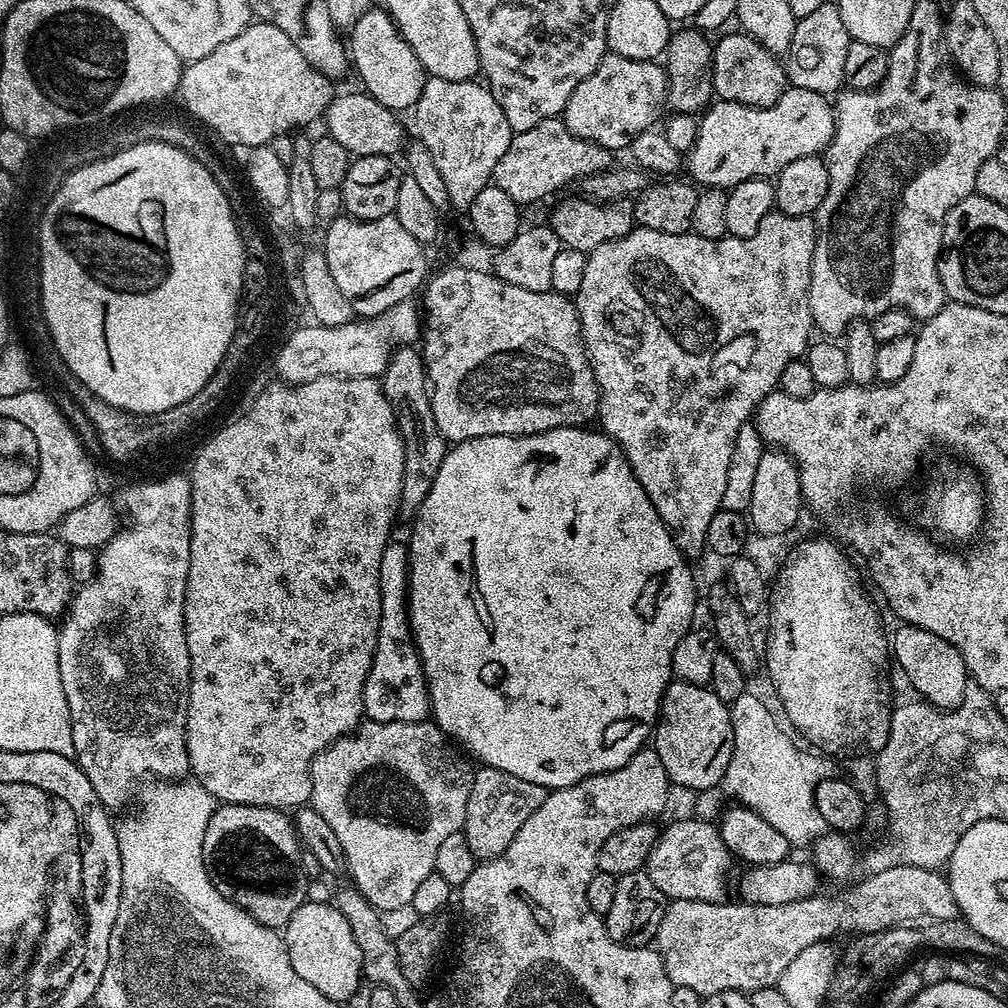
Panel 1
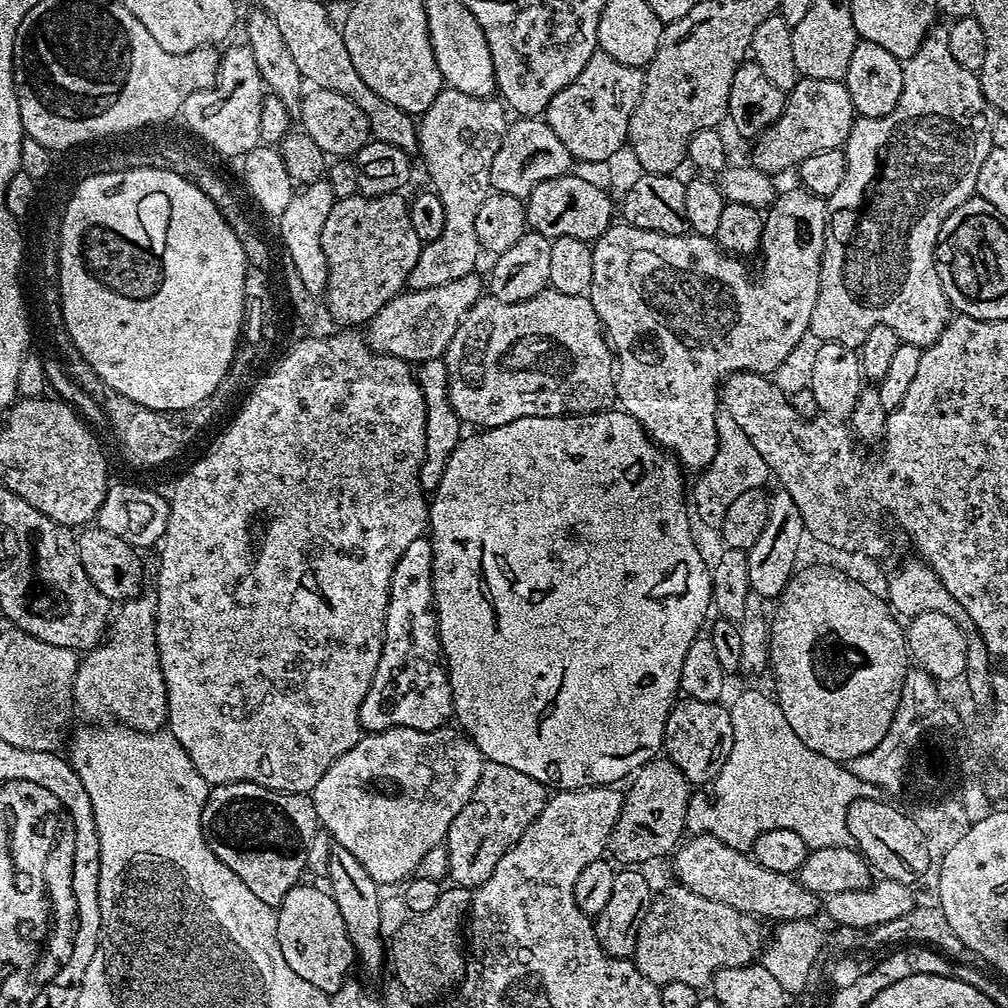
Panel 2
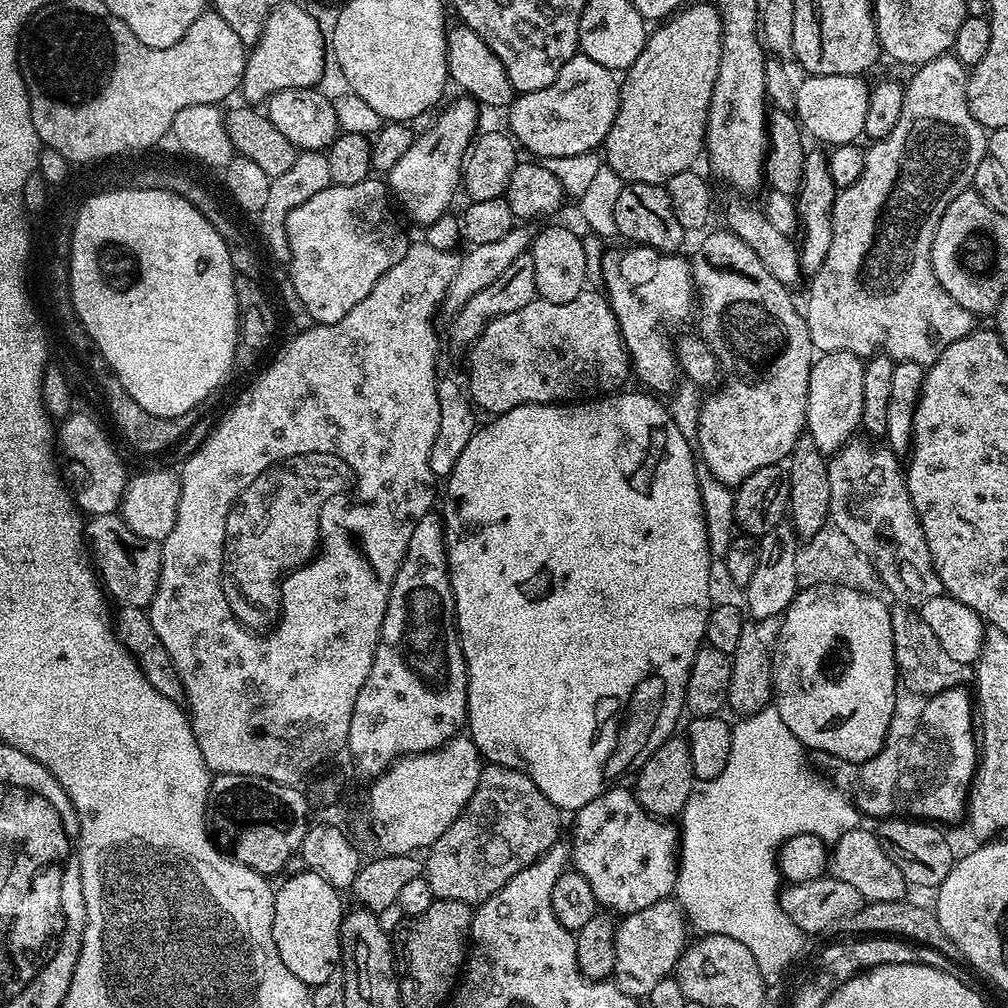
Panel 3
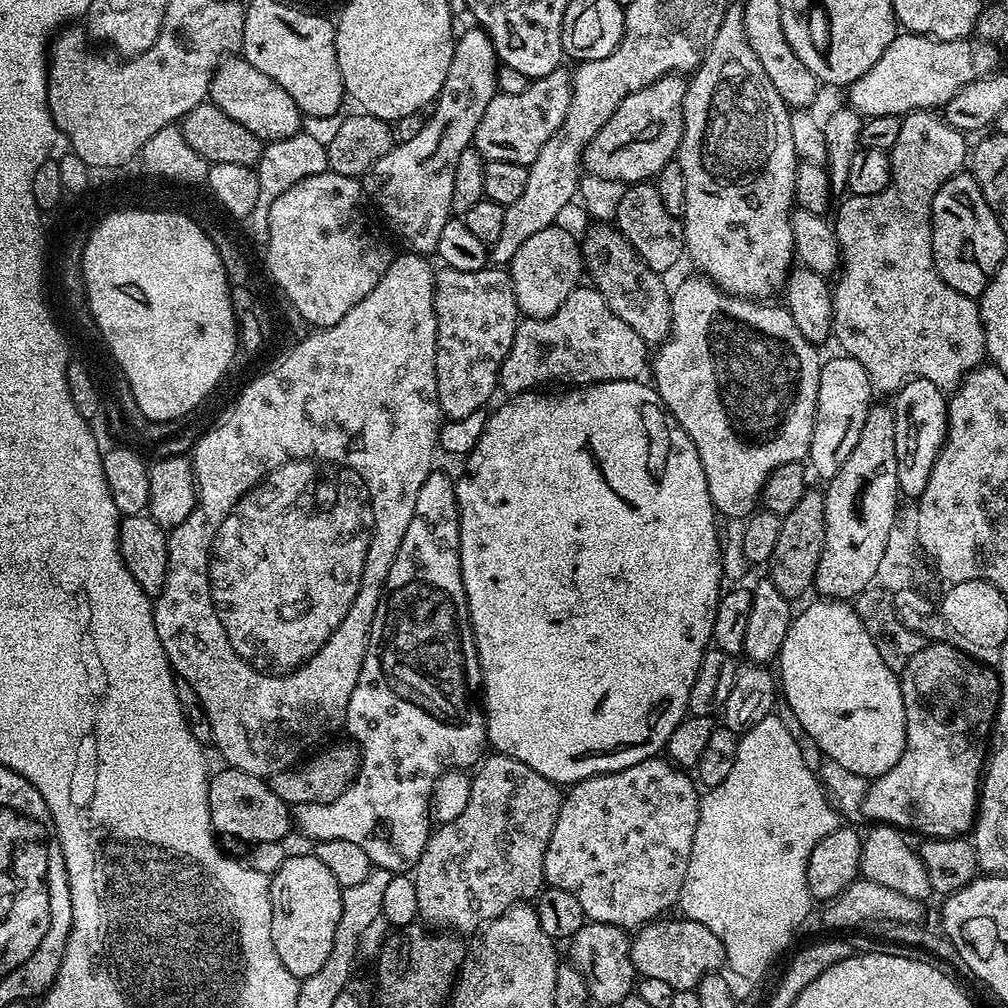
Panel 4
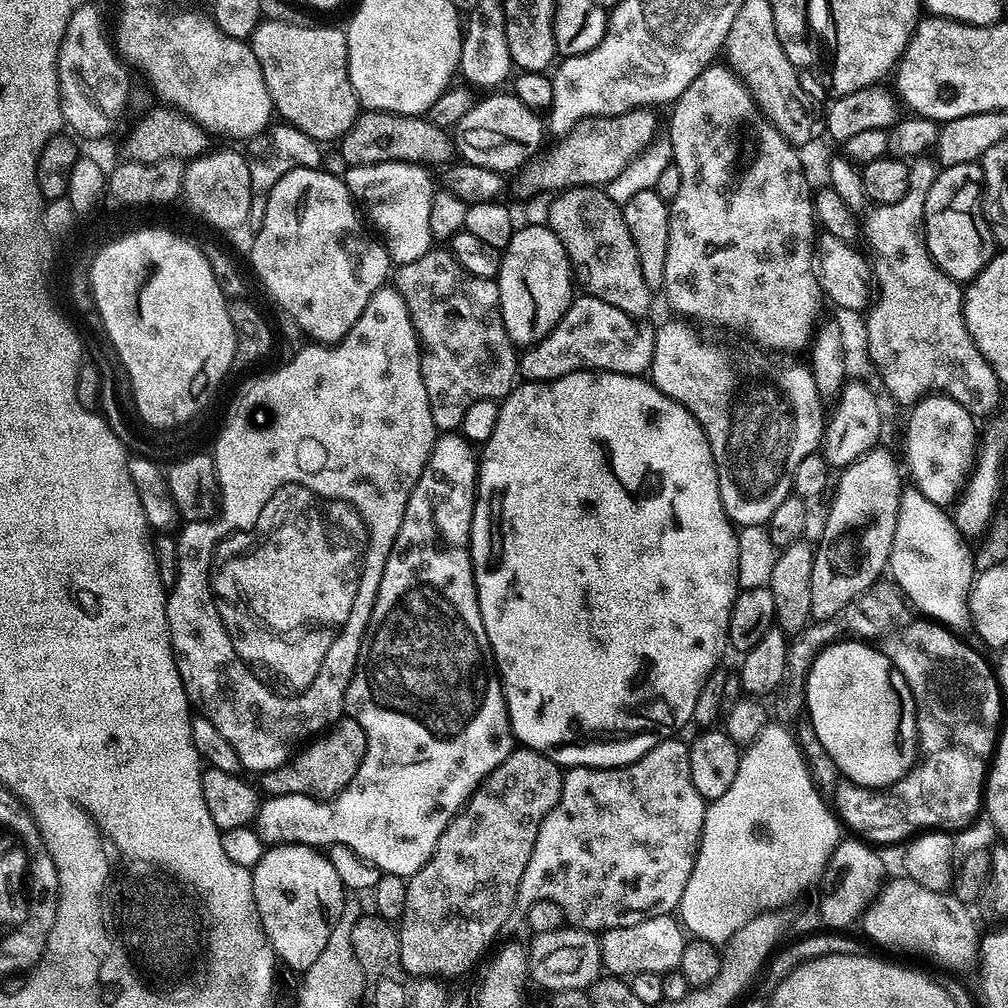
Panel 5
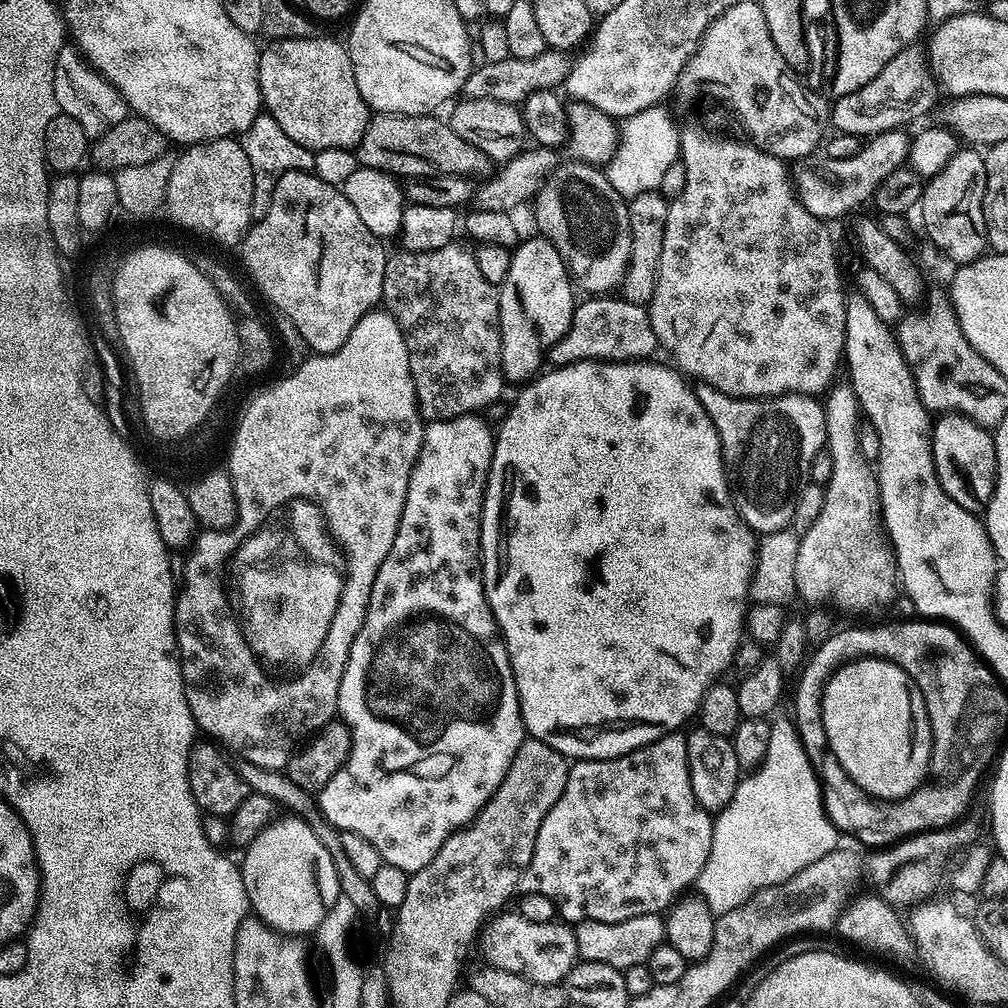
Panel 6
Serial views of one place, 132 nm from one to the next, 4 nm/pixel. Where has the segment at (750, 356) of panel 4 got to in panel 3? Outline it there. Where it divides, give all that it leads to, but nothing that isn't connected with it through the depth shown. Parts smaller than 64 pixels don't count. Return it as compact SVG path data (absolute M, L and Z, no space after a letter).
M727 230L719 231L701 235L696 253L690 256L692 282L698 293L698 332L708 344L708 349L716 356L722 373L722 383L712 390L717 392L712 392L709 396L707 393L703 397L694 442L706 471L718 478L718 482L737 486L756 470L787 461L792 454L792 447L805 435L804 419L814 349L805 313L796 309L796 304L788 293L791 291L782 282L778 282L778 278L774 278L774 274L770 274L766 266L762 266L758 254L754 254L754 250L750 250L750 246L746 246L746 242L738 238L738 234Z

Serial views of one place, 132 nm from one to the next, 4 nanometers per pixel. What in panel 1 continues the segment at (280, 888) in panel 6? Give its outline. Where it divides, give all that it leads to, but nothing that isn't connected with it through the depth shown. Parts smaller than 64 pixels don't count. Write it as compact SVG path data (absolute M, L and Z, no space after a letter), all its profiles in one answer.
M309 899L302 906L298 906L298 910L294 910L290 922L284 925L282 935L286 950L290 954L290 966L294 966L295 972L305 982L310 982L310 986L314 986L314 990L326 994L326 998L331 1000L346 1002L361 988L362 953L358 950L357 943L354 942L350 923L346 922L346 918L343 917L332 902L319 904L318 901Z

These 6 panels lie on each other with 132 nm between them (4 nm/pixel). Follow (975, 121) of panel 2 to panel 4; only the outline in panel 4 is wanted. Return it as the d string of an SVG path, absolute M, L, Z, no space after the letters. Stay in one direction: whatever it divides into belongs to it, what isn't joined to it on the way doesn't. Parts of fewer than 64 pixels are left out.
M925 110L908 113L900 121L898 142L894 142L890 153L892 157L892 181L890 186L886 186L886 190L882 190L882 194L874 194L873 196L849 195L847 197L848 201L841 206L840 213L837 214L836 220L834 219L836 241L840 247L840 266L838 275L835 277L835 280L837 279L836 284L834 280L834 287L832 288L832 336L844 347L841 349L847 355L854 357L866 370L872 387L877 393L889 392L889 394L895 394L909 380L929 380L934 382L934 386L952 390L959 385L968 373L973 372L985 363L986 349L984 346L984 327L980 321L980 305L973 297L954 290L954 286L945 282L942 274L938 274L934 254L932 253L932 203L934 202L934 194L938 194L940 187L951 176L956 175L965 167L970 156L970 144L967 144L964 140L967 140L965 133L958 128L951 128L943 115L937 114L935 111Z

